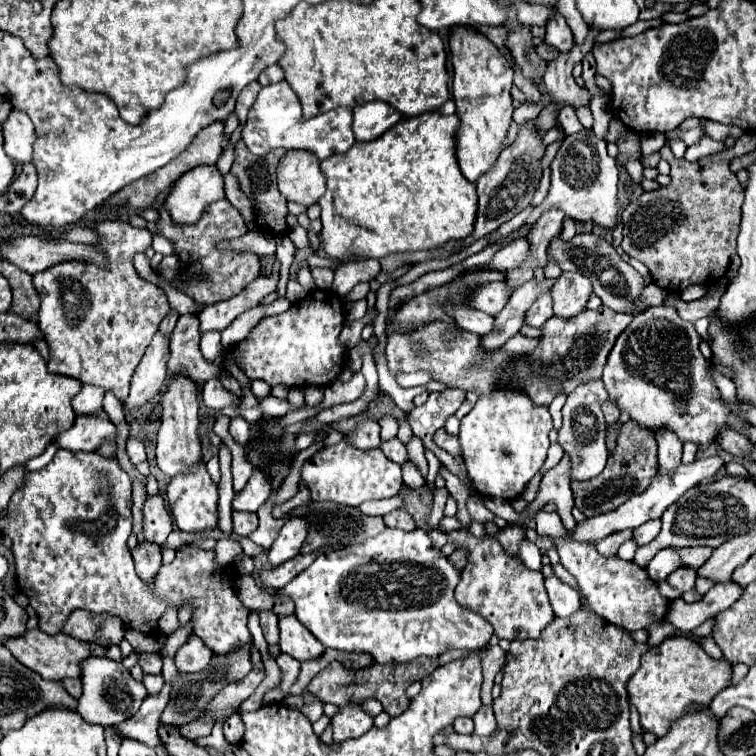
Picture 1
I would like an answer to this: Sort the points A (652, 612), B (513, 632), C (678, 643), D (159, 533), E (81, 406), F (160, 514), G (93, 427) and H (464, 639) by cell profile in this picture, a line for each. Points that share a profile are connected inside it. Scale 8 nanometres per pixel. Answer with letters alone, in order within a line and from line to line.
A
B
C
D F
E
G
H

